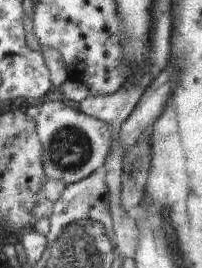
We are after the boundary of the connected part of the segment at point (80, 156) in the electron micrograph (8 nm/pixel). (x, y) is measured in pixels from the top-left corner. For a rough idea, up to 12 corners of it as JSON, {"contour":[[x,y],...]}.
{"contour":[[42,100],[45,174],[70,185],[103,169],[107,122]]}

